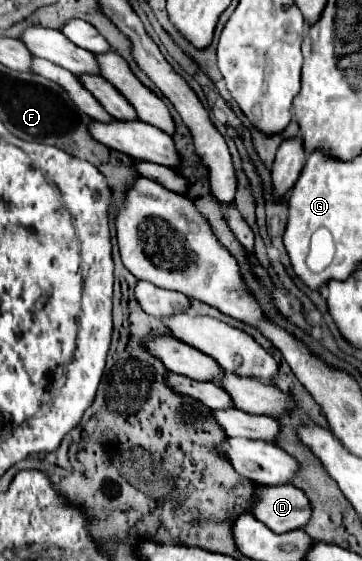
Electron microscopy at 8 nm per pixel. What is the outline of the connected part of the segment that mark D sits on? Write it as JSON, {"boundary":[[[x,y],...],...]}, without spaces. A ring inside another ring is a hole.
{"boundary":[[[258,485],[252,501],[252,513],[274,533],[288,533],[304,527],[310,519],[310,505],[304,493],[286,485]]]}

